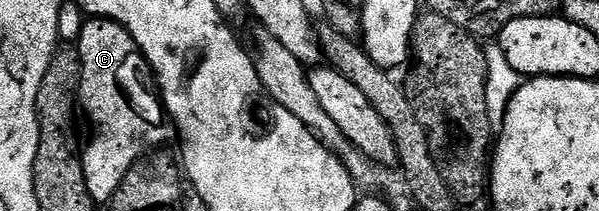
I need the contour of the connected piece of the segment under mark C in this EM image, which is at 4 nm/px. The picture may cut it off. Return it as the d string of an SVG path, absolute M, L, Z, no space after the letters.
M90 17L85 21L87 23L83 25L80 37L76 41L81 61L81 83L77 98L80 100L81 110L86 110L85 118L88 120L89 130L94 130L94 136L89 136L88 148L90 155L98 155L98 159L102 159L102 155L114 155L114 159L122 159L122 163L106 163L106 167L110 167L110 171L124 171L127 174L128 169L132 169L133 165L130 159L136 162L143 154L142 143L147 143L150 146L147 148L150 149L161 148L166 145L162 143L169 141L172 127L164 114L164 104L159 92L157 90L146 92L146 87L138 76L138 71L145 72L148 64L138 50L138 46L134 44L133 37L119 23L114 23L111 19Z

